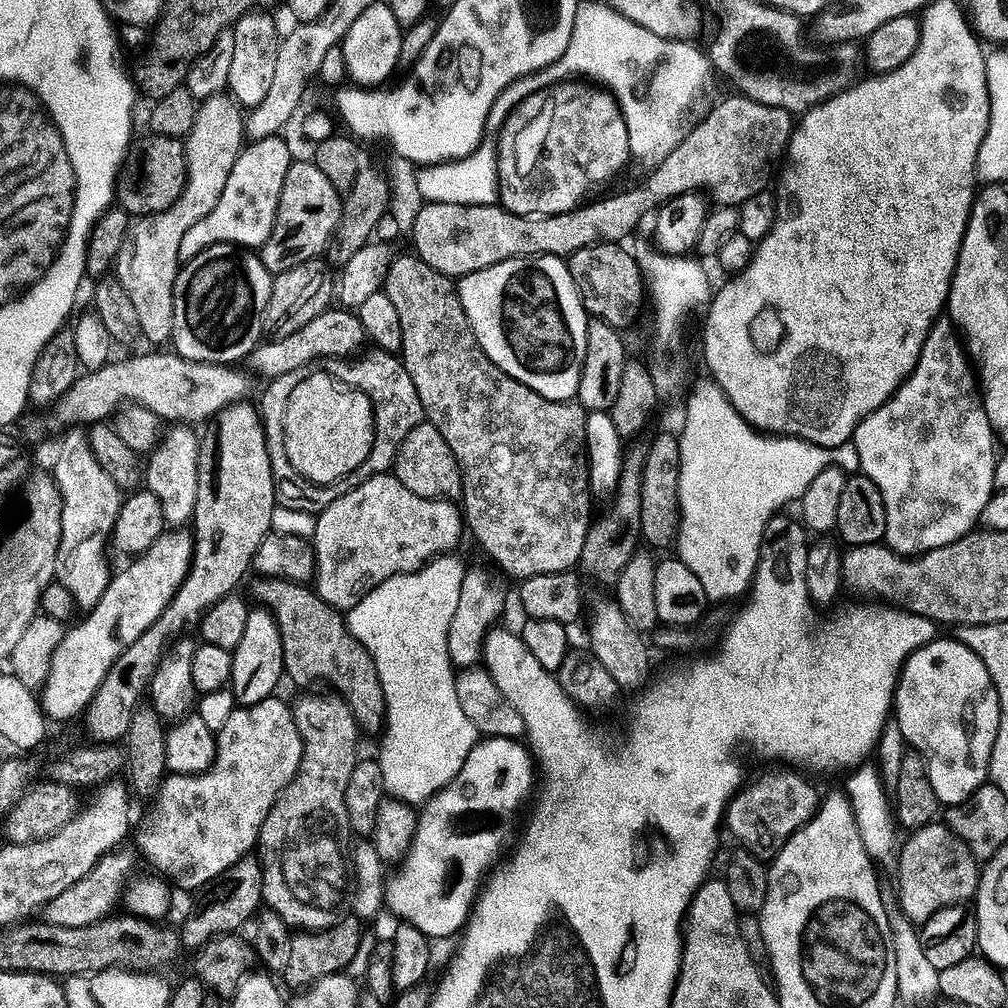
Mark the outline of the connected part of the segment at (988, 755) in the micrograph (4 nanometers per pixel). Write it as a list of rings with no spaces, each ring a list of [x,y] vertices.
[[[959,638],[936,639],[909,657],[898,676],[894,712],[907,743],[928,763],[930,786],[934,786],[941,805],[965,804],[983,784],[989,783],[994,742],[1000,729],[1000,695],[986,662]]]

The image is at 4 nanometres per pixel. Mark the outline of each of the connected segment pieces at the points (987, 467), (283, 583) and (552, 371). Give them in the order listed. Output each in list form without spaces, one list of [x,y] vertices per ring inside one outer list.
[[[940,322],[933,328],[927,342],[924,343],[920,361],[912,372],[911,378],[877,412],[870,414],[860,423],[854,437],[855,444],[856,456],[860,459],[859,471],[868,476],[870,482],[874,482],[874,486],[878,486],[878,490],[882,490],[882,498],[886,501],[886,544],[889,548],[902,556],[921,557],[940,547],[958,543],[965,536],[973,534],[974,529],[981,523],[983,511],[986,510],[987,504],[991,502],[994,495],[994,470],[998,459],[998,451],[996,452],[998,441],[996,432],[990,426],[990,418],[984,409],[984,397],[978,383],[977,369],[962,343],[961,337],[954,331],[951,323]]]
[[[257,579],[256,596],[261,605],[267,608],[275,616],[280,633],[282,634],[282,646],[284,647],[284,670],[287,679],[293,680],[300,690],[308,690],[315,680],[329,680],[335,691],[344,697],[350,706],[350,710],[356,716],[356,722],[365,733],[383,733],[388,718],[388,707],[382,690],[382,682],[378,678],[378,666],[374,666],[374,658],[358,642],[358,638],[352,636],[348,629],[348,621],[337,609],[331,608],[325,600],[317,596],[311,587],[303,584],[291,584],[289,580],[265,580]]]
[[[556,256],[515,257],[465,276],[458,287],[462,310],[466,310],[466,318],[490,362],[547,400],[572,402],[579,397],[582,370],[588,353],[590,317],[563,259]]]

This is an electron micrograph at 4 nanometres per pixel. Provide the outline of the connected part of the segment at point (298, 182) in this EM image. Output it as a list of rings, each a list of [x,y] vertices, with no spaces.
[[[297,159],[286,174],[276,225],[271,238],[259,249],[260,259],[272,266],[293,266],[323,257],[332,235],[340,228],[344,208],[346,204],[342,193],[334,188],[334,182],[330,182],[311,159]]]

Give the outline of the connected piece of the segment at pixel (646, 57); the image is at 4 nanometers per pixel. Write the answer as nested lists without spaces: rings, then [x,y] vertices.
[[[612,8],[609,12],[592,12],[592,32],[572,34],[566,54],[557,63],[512,83],[499,95],[487,118],[488,132],[500,133],[511,113],[530,95],[588,76],[616,97],[630,134],[632,160],[657,166],[682,141],[680,127],[708,79],[714,76],[711,59],[695,46],[692,42],[664,40]]]

